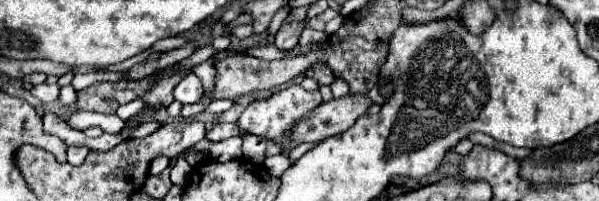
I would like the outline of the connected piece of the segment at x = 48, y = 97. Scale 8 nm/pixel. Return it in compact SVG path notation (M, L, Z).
M39 84L31 90L33 96L37 96L41 102L49 104L49 102L55 102L59 98L59 84Z

